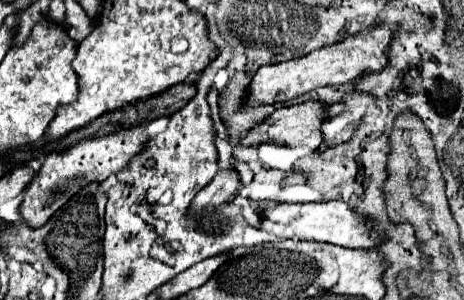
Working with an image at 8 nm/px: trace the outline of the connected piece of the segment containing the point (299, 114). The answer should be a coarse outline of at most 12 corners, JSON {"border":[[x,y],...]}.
{"border":[[321,100],[279,108],[243,146],[319,148],[329,106]]}

